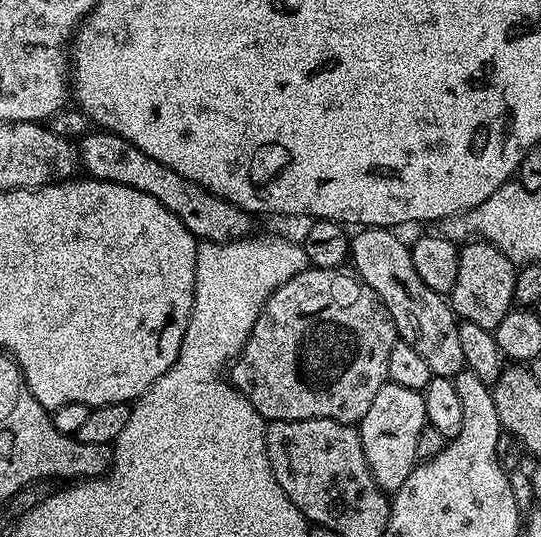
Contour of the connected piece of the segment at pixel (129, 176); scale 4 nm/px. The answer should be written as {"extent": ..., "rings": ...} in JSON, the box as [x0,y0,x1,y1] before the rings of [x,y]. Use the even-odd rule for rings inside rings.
{"extent":[76,129,251,243],"rings":[[[94,129],[77,140],[76,150],[81,170],[89,178],[128,185],[132,189],[140,189],[140,193],[148,193],[156,197],[156,201],[160,201],[164,209],[180,217],[183,225],[199,241],[232,243],[236,239],[244,239],[251,234],[250,212],[242,211],[236,205],[216,197],[208,189],[180,177],[180,173],[168,169],[168,165],[160,165],[156,157],[148,157],[148,153],[136,149],[136,145],[132,145],[124,137],[114,135],[111,131]]]}

